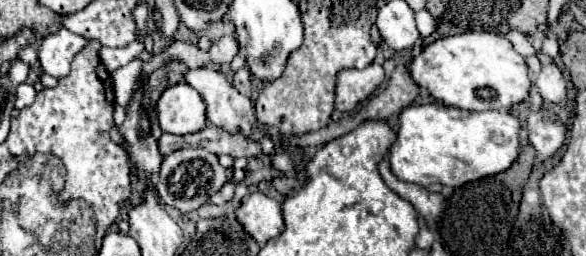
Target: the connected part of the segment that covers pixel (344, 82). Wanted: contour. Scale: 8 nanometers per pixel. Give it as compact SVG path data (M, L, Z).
M373 62L363 70L345 68L337 74L335 86L335 108L341 112L351 112L361 100L365 100L381 82L383 82L383 66Z

